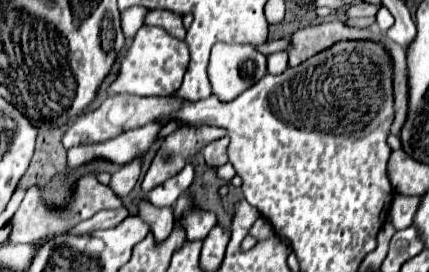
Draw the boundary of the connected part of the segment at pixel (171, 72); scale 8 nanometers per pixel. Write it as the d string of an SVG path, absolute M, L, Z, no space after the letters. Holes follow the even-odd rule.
M144 25L132 39L132 45L122 55L116 81L108 87L110 93L130 93L140 97L164 97L180 89L188 69L190 52L185 40L179 40L162 29ZM188 53L188 57L182 57Z

